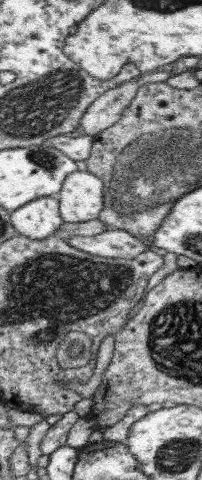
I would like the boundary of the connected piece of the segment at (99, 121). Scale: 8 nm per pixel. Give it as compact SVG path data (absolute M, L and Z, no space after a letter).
M141 73L132 81L106 91L97 101L92 103L80 123L86 135L97 136L120 121L120 117L124 115L124 109L128 108L138 95L143 74L145 73Z

